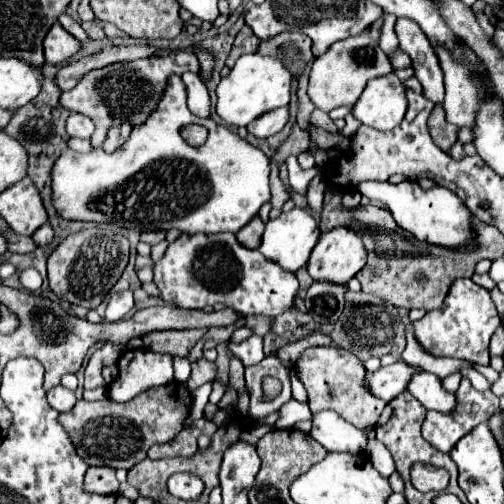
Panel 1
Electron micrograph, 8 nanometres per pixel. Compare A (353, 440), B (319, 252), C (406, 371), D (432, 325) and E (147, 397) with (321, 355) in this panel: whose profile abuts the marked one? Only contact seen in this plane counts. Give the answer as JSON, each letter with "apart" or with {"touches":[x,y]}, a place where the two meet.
{"A":{"touches":[342,417]},"B":"apart","C":{"touches":[369,391]},"D":"apart","E":"apart"}

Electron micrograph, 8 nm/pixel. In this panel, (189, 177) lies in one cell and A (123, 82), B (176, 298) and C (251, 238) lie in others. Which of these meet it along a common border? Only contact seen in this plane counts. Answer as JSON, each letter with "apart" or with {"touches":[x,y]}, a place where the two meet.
{"A":{"touches":[158,100]},"B":{"touches":[208,232]},"C":{"touches":[246,224]}}

